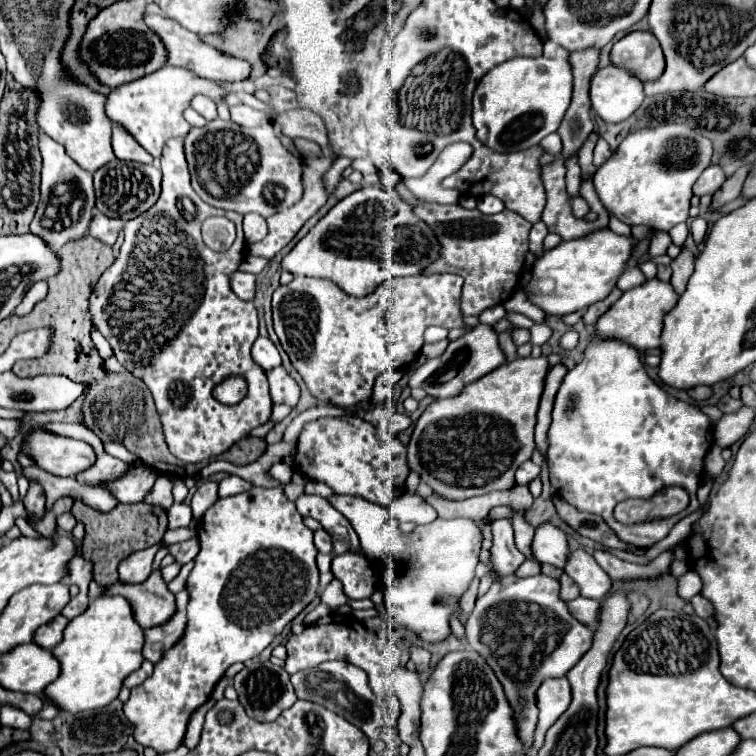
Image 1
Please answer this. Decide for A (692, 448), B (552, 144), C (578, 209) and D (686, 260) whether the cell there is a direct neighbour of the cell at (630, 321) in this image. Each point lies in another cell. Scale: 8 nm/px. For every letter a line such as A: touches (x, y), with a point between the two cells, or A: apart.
A: touches (620, 341)
B: apart
C: apart
D: touches (673, 289)

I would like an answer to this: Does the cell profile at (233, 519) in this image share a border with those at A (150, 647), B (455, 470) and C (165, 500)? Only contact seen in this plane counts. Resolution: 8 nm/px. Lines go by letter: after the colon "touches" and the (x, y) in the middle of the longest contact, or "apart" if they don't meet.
A: touches (183, 629)
B: apart
C: apart

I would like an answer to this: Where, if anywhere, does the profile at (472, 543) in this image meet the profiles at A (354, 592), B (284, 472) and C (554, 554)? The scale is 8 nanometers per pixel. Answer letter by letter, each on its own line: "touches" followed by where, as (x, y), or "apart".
A: touches (369, 559)
B: apart
C: apart

